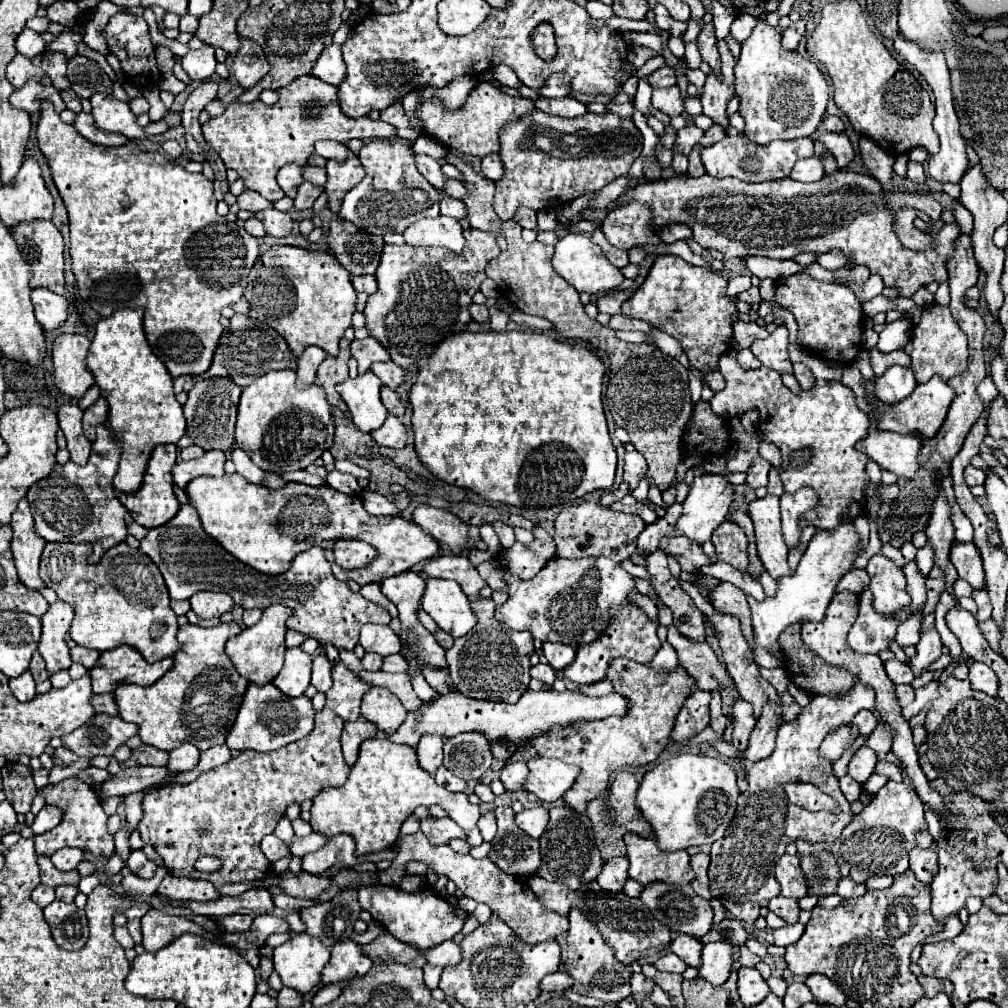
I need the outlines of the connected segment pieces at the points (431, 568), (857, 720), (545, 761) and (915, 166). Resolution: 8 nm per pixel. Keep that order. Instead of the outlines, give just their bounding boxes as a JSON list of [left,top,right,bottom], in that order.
[[422,554,486,596],[852,710,878,736],[524,758,580,802],[908,162,926,184]]

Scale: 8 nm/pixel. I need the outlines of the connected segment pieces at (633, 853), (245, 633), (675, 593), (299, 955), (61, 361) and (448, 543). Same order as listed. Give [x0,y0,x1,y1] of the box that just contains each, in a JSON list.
[[624,834,694,886],[226,604,292,686],[646,550,706,642],[274,932,330,994],[52,334,94,400],[412,504,468,552]]

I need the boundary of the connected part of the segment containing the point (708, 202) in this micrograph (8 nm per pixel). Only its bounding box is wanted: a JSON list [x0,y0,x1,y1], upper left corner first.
[618,170,960,316]

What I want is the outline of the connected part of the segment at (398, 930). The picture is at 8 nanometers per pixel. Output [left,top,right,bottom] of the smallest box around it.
[358,886,468,950]

